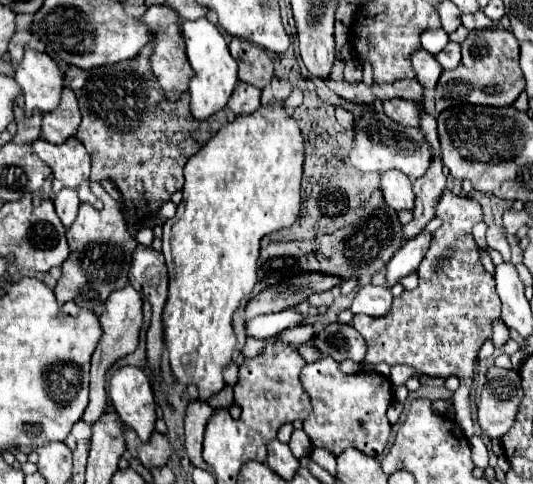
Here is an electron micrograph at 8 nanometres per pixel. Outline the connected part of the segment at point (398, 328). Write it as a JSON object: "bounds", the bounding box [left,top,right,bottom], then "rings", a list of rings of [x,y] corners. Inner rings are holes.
{"bounds":[352,190,500,438],"rings":[[[444,190],[438,206],[436,216],[442,218],[442,226],[434,232],[434,238],[430,242],[430,248],[420,262],[416,274],[418,274],[418,286],[414,290],[404,290],[398,298],[394,298],[394,304],[386,316],[372,318],[366,314],[356,314],[352,320],[352,326],[362,334],[362,338],[368,344],[368,354],[364,362],[370,362],[376,366],[378,362],[386,362],[390,366],[406,364],[414,368],[416,372],[432,378],[450,378],[458,376],[460,388],[454,402],[456,412],[456,424],[464,430],[464,434],[470,438],[474,434],[472,418],[470,418],[470,386],[474,378],[474,360],[478,358],[478,350],[486,340],[492,338],[492,322],[500,320],[500,298],[496,294],[494,278],[486,272],[480,260],[480,250],[472,238],[472,226],[482,222],[482,208],[476,200],[454,196],[450,190]]]}

